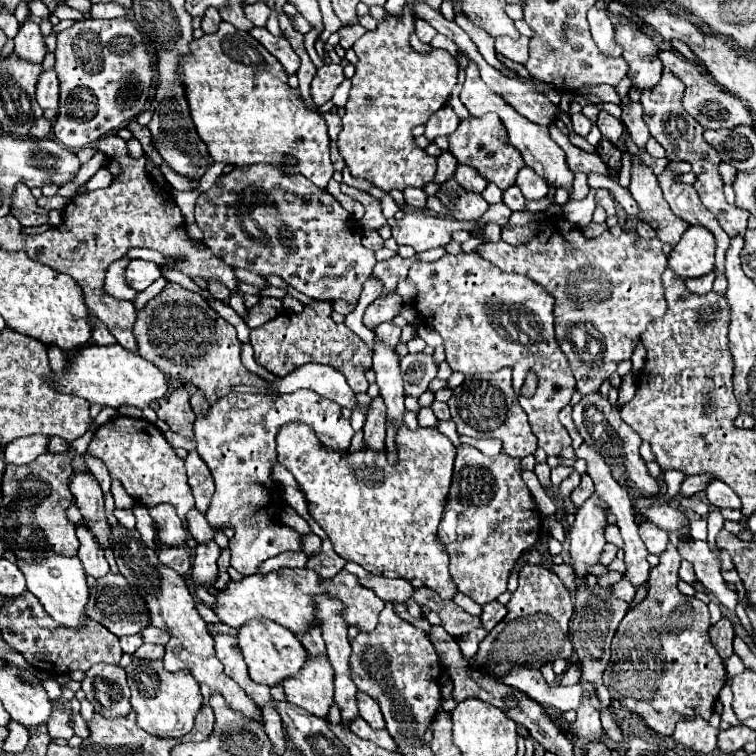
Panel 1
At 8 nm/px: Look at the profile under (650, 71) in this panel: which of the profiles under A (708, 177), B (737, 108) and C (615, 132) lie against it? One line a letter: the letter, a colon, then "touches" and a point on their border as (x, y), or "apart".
A: touches (655, 84)
B: touches (660, 60)
C: apart

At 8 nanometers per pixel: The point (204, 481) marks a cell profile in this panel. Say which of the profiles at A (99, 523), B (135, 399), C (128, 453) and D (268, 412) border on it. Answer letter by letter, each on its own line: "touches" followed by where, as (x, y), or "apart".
A: apart
B: apart
C: touches (188, 483)
D: touches (211, 477)

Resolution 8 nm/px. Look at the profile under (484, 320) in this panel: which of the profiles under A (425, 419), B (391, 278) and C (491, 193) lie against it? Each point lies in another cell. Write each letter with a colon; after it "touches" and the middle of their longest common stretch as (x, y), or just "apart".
A: apart
B: touches (409, 268)
C: apart

